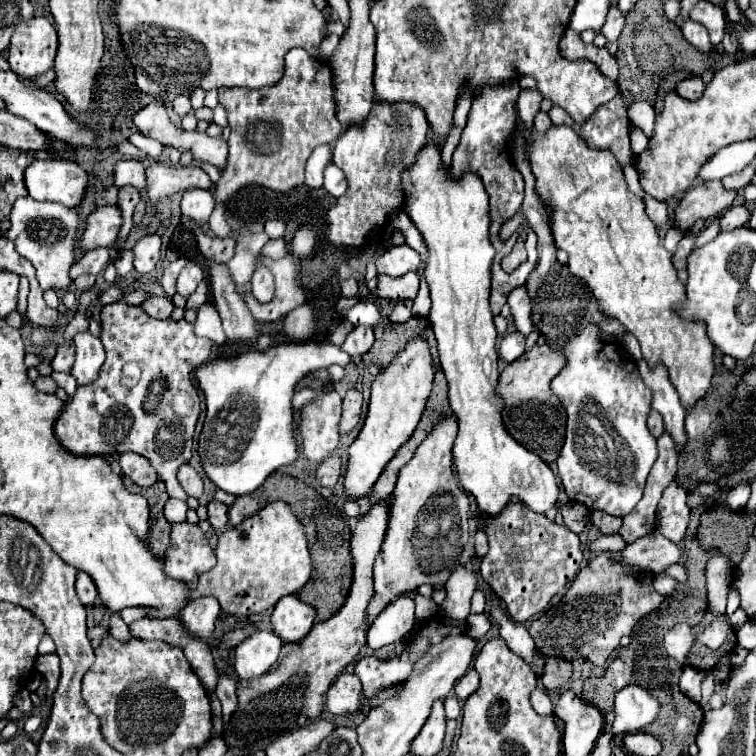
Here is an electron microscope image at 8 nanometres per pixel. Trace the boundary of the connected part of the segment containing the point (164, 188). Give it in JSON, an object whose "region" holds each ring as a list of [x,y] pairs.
{"region":[[[152,162],[146,168],[146,182],[148,182],[148,200],[152,208],[164,196],[172,196],[188,188],[210,190],[212,186],[212,180],[208,178],[208,174],[198,166],[172,168],[162,162]]]}

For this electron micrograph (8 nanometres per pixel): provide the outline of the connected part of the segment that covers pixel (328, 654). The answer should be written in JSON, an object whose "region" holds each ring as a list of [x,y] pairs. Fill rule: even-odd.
{"region":[[[378,502],[370,512],[358,520],[358,528],[352,536],[352,556],[354,556],[354,582],[344,606],[326,622],[314,624],[308,636],[294,644],[282,646],[282,662],[270,668],[264,676],[254,680],[240,680],[238,684],[238,708],[230,722],[230,732],[224,736],[226,746],[248,750],[260,742],[292,732],[298,728],[298,716],[316,720],[324,710],[324,696],[334,678],[354,660],[360,648],[366,644],[366,606],[374,596],[372,586],[372,564],[380,554],[380,546],[386,534],[390,502]]]}

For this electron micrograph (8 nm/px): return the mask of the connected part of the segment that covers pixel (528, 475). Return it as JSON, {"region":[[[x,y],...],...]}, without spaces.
{"region":[[[428,144],[420,150],[416,164],[402,174],[402,184],[406,192],[404,212],[412,218],[420,234],[428,244],[428,266],[426,278],[430,284],[430,328],[434,330],[438,342],[440,368],[448,380],[448,396],[450,408],[458,416],[458,434],[452,448],[452,462],[456,466],[460,484],[468,494],[472,494],[478,502],[478,508],[486,514],[500,512],[512,496],[518,496],[528,508],[538,514],[544,514],[550,506],[558,502],[558,484],[554,472],[548,464],[518,444],[502,424],[502,398],[496,392],[498,386],[498,352],[496,352],[496,328],[492,320],[492,312],[488,306],[490,296],[490,264],[494,258],[494,248],[488,240],[488,194],[484,184],[474,172],[462,176],[462,180],[454,180],[450,170],[440,168],[440,152],[434,144]]]}

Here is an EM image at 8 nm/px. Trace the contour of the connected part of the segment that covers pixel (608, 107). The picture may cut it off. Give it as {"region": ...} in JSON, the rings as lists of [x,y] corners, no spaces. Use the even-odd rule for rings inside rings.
{"region":[[[620,94],[596,108],[590,120],[574,130],[590,148],[610,150],[620,164],[630,164],[630,120]]]}

